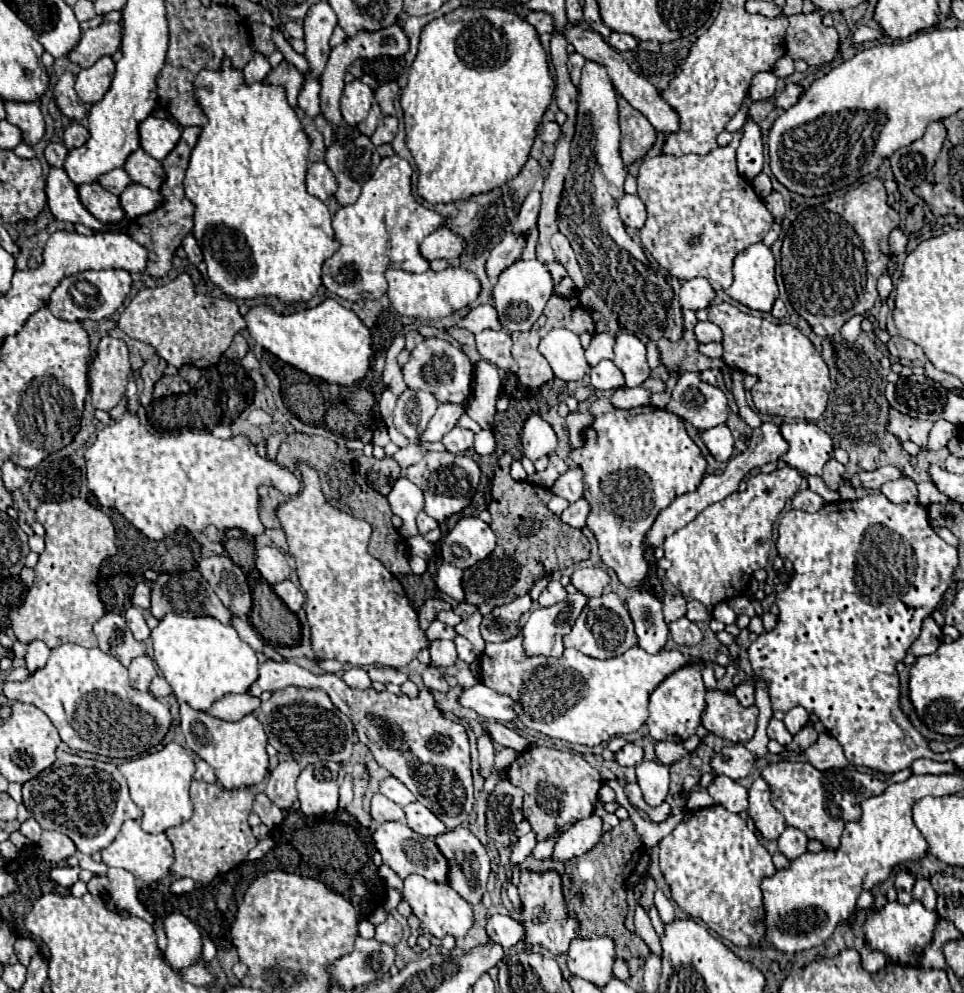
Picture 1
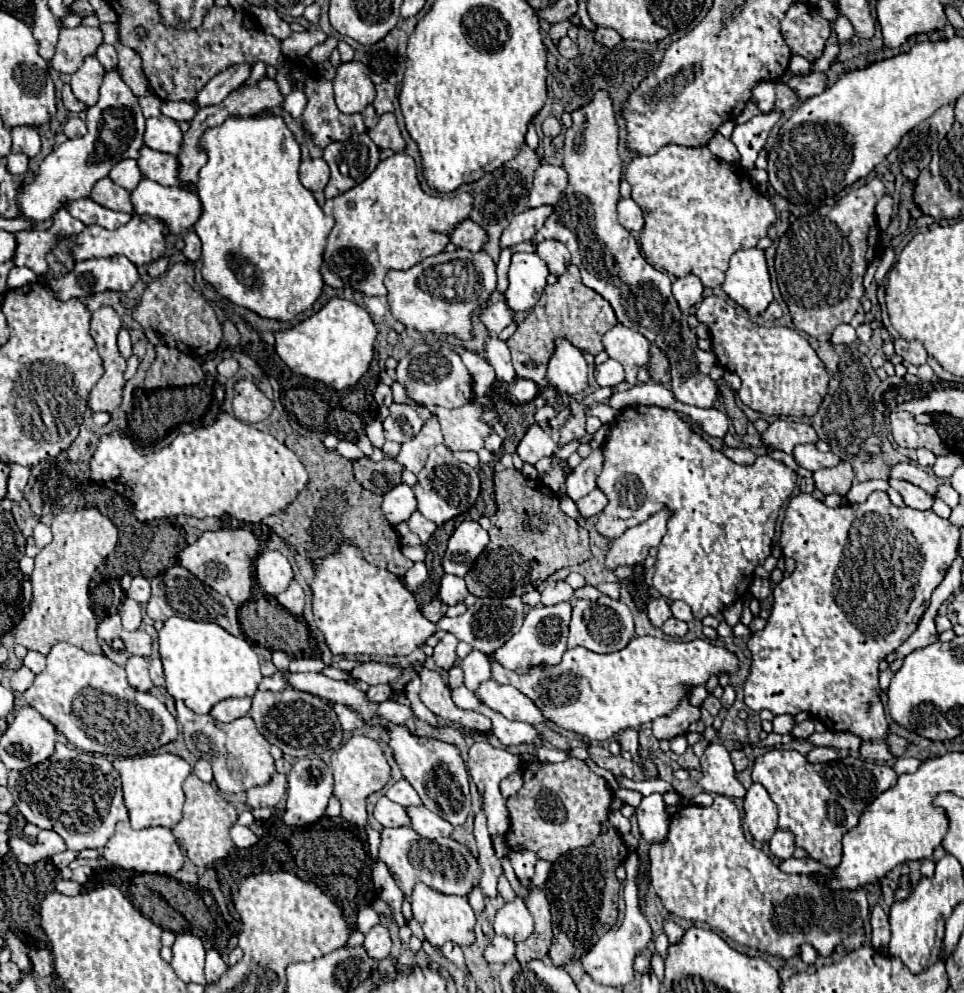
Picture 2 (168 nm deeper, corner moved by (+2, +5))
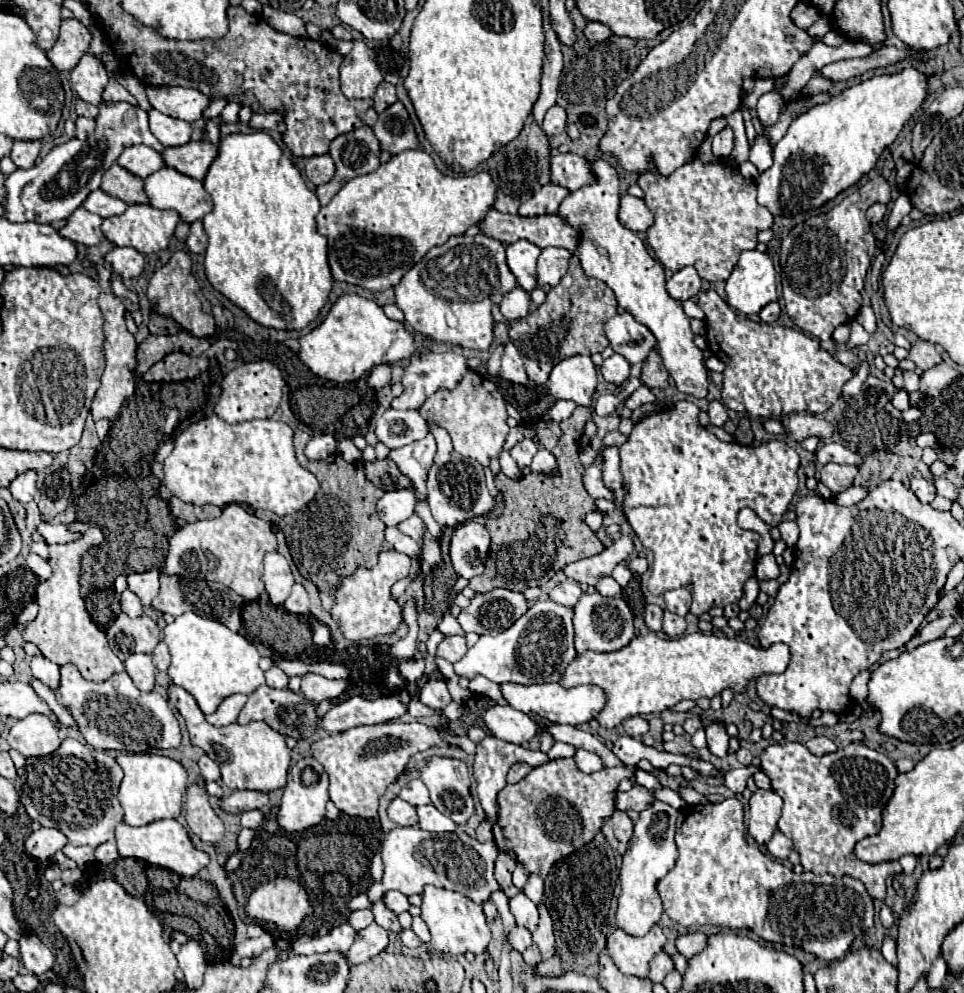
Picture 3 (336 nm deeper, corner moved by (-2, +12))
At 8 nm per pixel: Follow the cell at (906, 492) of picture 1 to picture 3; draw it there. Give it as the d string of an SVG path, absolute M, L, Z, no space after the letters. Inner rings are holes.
M912 479L912 491L922 503L932 503L936 497L936 487L928 479Z

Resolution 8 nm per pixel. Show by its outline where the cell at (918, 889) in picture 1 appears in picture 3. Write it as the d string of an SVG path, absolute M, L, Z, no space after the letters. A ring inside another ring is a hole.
M786 743L786 745L770 745L762 757L760 757L762 771L770 777L772 789L782 797L784 809L782 817L778 821L778 829L792 839L794 851L800 855L800 863L804 871L812 873L830 873L834 877L850 875L854 879L860 879L870 897L884 899L886 897L886 879L892 873L901 874L902 867L898 861L882 861L882 863L864 863L856 857L854 847L860 839L868 835L876 835L882 827L882 811L892 797L894 791L894 779L898 775L896 765L884 755L878 753L866 745L850 743L844 749L838 749L834 753L816 757L812 755L802 743Z

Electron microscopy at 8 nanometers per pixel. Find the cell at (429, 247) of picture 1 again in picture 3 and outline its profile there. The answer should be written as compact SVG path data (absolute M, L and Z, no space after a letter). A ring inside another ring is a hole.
M490 209L490 213L486 215L486 219L482 223L478 223L478 227L482 229L484 235L494 237L506 245L516 243L518 239L528 239L530 243L538 245L538 247L564 247L568 251L574 251L580 243L580 231L574 229L570 223L566 223L564 217L556 215L538 215L538 217L522 217L522 215L510 215L510 213L500 213L496 209Z

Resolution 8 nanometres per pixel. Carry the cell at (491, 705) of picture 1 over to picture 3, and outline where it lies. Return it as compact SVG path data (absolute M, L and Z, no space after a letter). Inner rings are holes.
M542 683L542 685L500 685L504 699L508 705L514 709L526 713L526 715L536 715L544 721L550 723L560 723L560 725L584 725L592 719L596 719L606 705L606 693L598 685L576 685L576 687L562 687L560 683Z

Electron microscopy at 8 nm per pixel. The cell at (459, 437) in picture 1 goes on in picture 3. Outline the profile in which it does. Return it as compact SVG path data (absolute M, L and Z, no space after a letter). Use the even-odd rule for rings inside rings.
M472 369L464 373L464 377L454 389L438 389L432 397L424 401L424 405L418 411L428 421L428 425L434 423L448 431L456 453L476 459L482 467L488 467L490 459L500 457L506 435L510 431L506 423L508 413L504 397L492 381L488 381Z

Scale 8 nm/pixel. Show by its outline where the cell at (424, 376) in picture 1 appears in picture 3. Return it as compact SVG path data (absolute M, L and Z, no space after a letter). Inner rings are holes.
M454 351L414 355L404 369L404 393L392 401L394 409L418 409L436 389L452 389L466 373L466 357Z

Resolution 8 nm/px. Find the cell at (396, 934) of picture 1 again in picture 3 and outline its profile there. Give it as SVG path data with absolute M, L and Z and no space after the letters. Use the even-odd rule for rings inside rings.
M370 923L366 929L358 931L352 947L344 953L348 965L366 963L370 957L382 953L388 945L388 931L376 923Z

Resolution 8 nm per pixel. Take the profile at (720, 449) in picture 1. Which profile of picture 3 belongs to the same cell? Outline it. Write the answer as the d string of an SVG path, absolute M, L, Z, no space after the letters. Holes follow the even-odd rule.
M712 401L712 403L708 405L708 417L710 417L710 423L712 423L712 425L722 427L722 425L728 421L726 407L724 407L720 401Z

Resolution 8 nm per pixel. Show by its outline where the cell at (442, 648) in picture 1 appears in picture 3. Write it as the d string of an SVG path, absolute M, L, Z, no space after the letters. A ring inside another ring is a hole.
M452 635L452 637L446 637L446 639L438 645L436 655L444 657L444 659L450 661L450 663L456 663L458 659L464 657L466 649L468 649L468 647L466 647L466 639L464 639L464 637L456 637L456 635Z

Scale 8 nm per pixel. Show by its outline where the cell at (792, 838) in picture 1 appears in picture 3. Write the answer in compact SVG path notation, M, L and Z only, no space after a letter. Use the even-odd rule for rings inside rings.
M776 831L776 833L772 835L770 843L768 843L768 851L770 851L776 859L788 859L788 855L790 855L790 851L792 851L792 841L790 841L784 833Z

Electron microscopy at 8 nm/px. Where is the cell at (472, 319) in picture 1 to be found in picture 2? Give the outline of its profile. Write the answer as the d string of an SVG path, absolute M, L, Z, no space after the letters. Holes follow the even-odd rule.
M490 302L486 308L480 310L480 320L488 328L488 332L498 334L512 322L512 312L506 308L506 302Z

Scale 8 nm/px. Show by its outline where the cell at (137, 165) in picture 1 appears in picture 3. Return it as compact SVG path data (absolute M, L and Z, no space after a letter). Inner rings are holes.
M190 141L180 147L168 147L162 153L168 167L178 169L180 173L192 179L204 179L216 155L218 155L218 145L210 141Z

